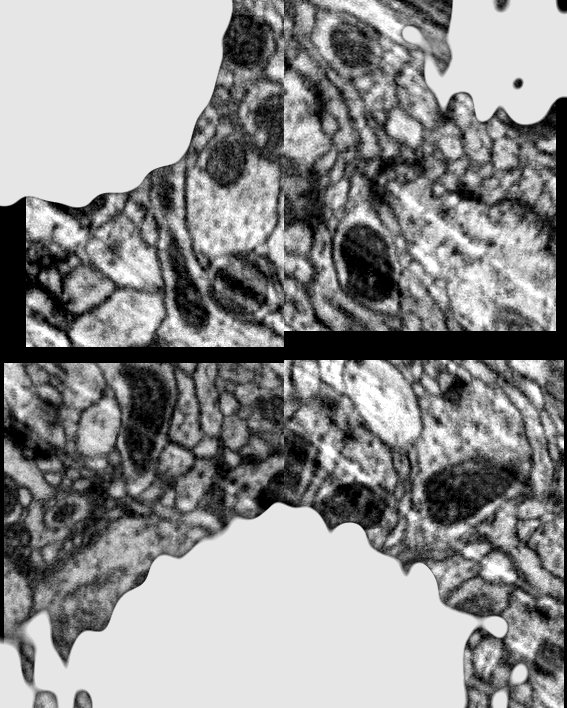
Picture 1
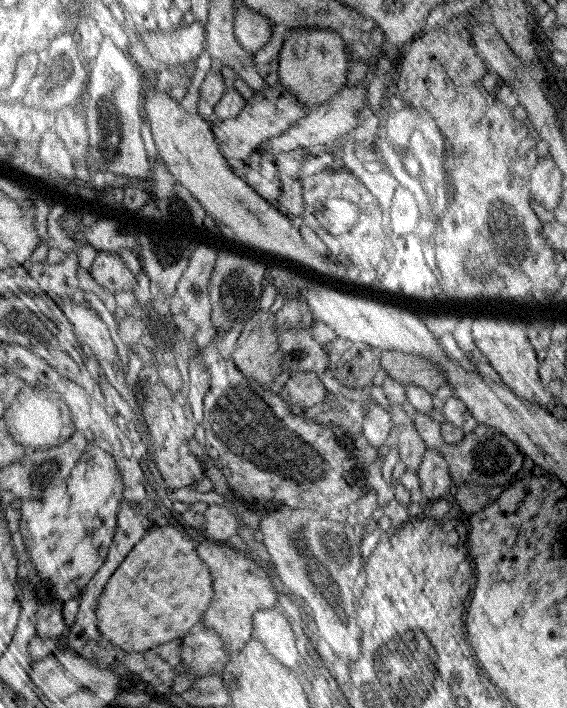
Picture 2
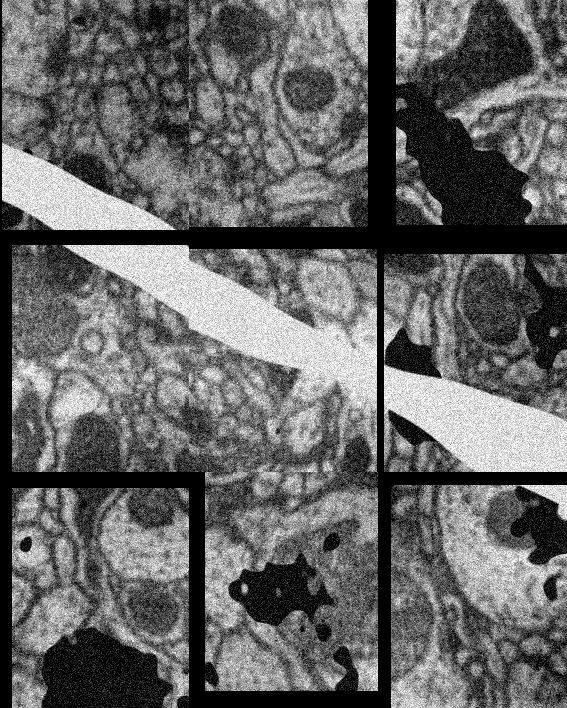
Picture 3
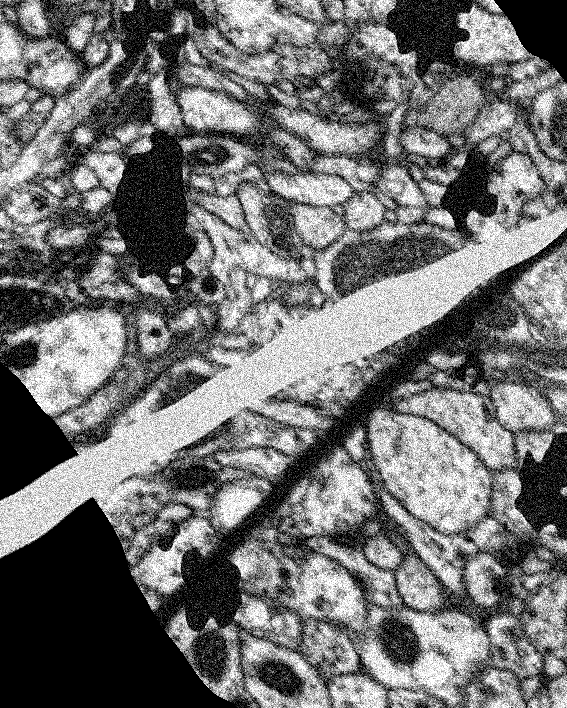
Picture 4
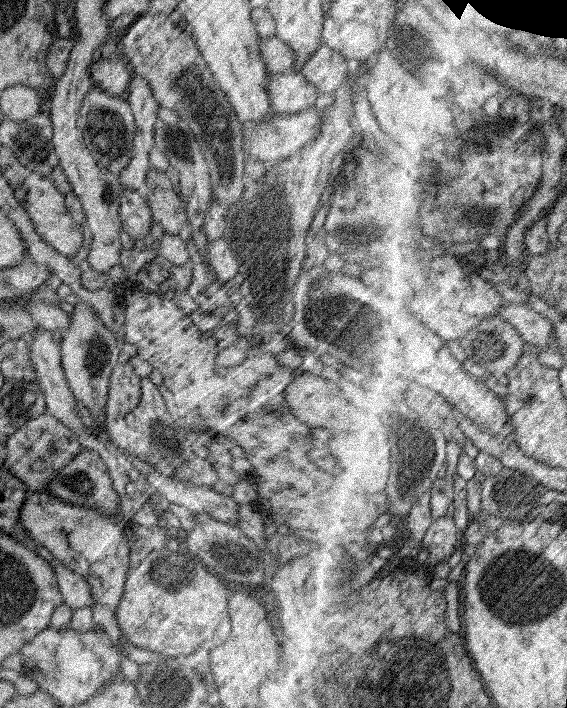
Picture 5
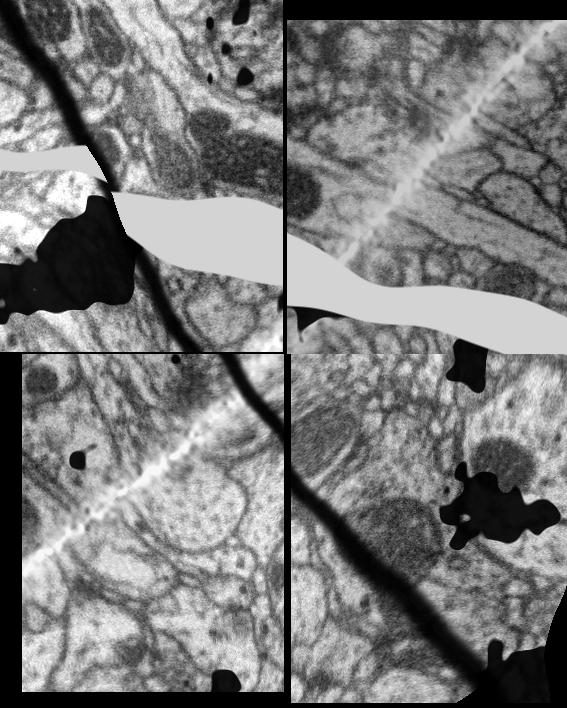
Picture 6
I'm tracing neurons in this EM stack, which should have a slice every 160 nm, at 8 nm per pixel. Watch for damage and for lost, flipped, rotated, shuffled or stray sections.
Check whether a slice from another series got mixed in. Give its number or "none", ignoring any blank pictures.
none

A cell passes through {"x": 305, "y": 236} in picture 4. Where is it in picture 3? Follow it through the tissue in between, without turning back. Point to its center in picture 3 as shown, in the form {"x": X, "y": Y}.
{"x": 328, "y": 286}

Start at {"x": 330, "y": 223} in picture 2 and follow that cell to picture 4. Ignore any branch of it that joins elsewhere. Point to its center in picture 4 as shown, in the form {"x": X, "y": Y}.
{"x": 251, "y": 17}

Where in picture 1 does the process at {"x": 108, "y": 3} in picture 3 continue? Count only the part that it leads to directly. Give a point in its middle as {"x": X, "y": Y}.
{"x": 418, "y": 91}

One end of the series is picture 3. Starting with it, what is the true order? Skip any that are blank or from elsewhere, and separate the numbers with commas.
3, 1, 5, 6, 2, 4

